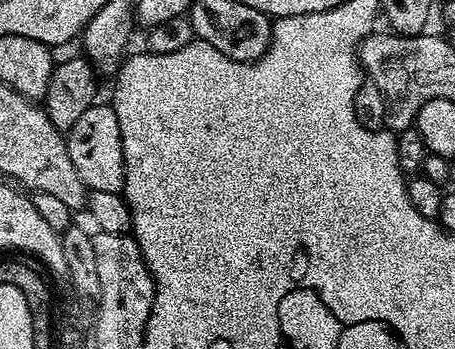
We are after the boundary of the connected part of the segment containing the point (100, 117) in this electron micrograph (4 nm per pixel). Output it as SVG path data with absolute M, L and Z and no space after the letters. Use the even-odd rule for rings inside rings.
M95 102L71 126L66 148L75 171L89 192L121 192L125 187L123 142L119 134L119 118L115 118L112 103Z

